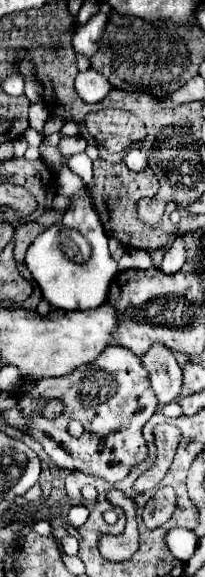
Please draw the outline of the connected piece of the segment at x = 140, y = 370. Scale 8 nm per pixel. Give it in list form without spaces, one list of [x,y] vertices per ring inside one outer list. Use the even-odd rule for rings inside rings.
[[[108,345],[94,363],[78,367],[70,375],[40,379],[24,385],[20,391],[20,407],[32,415],[28,433],[36,439],[50,459],[64,469],[78,469],[90,475],[98,475],[108,483],[122,481],[128,471],[148,457],[148,447],[142,437],[144,423],[154,415],[158,401],[148,383],[148,371],[140,357],[120,345]],[[58,397],[66,405],[66,413],[54,421],[40,417],[40,407],[46,399]],[[78,419],[84,427],[80,437],[68,433],[68,423]]]

